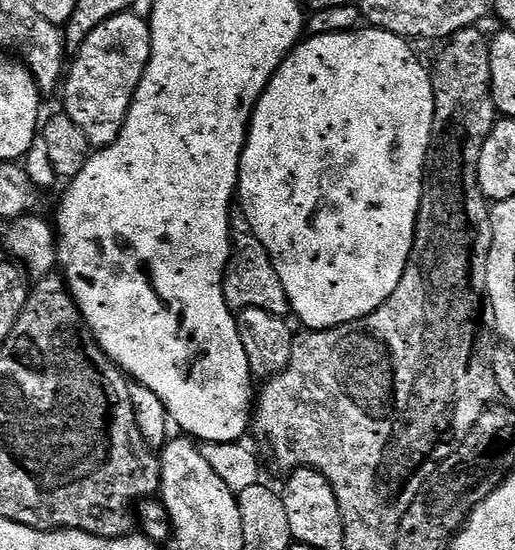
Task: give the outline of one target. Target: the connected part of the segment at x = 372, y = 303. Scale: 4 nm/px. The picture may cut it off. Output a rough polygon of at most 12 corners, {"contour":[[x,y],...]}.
{"contour":[[310,36],[236,200],[303,329],[400,286],[434,121],[401,36]]}

